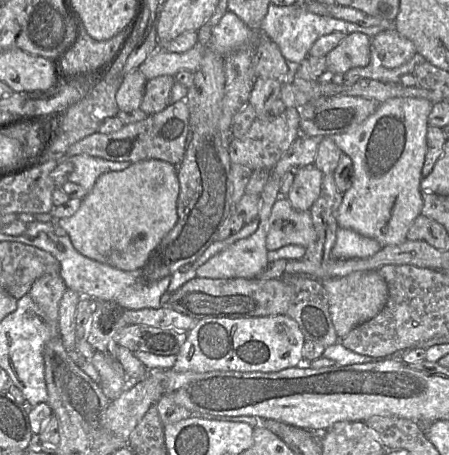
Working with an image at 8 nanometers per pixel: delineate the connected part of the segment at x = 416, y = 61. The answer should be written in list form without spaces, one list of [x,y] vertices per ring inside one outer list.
[[[371,45],[371,59],[366,67],[355,67],[348,70],[349,75],[358,76],[360,79],[376,80],[382,83],[398,84],[401,76],[413,74],[414,68],[424,63],[426,60],[423,56],[416,53],[408,62],[394,69],[387,69],[382,66],[376,50]]]

